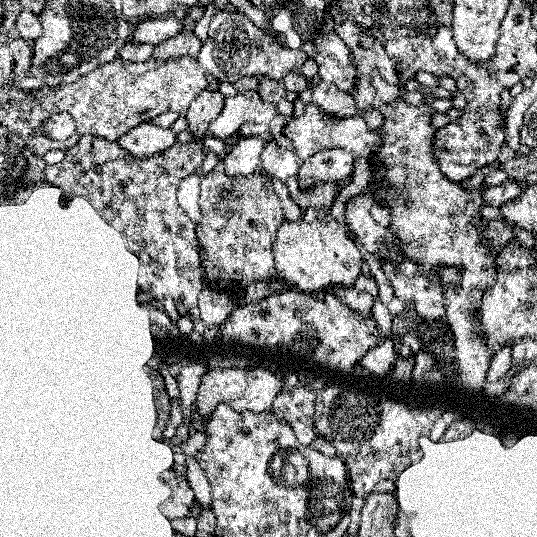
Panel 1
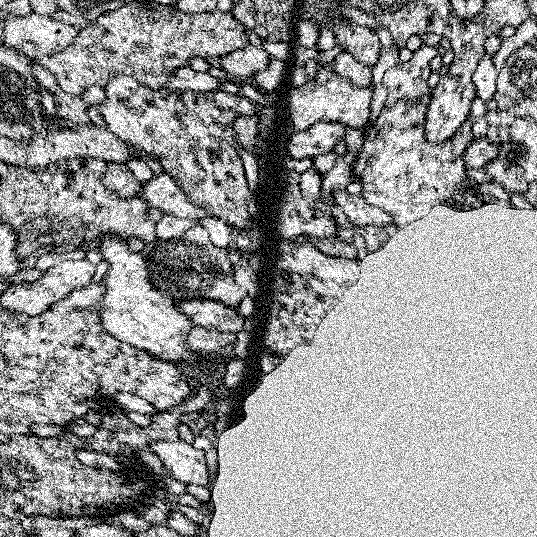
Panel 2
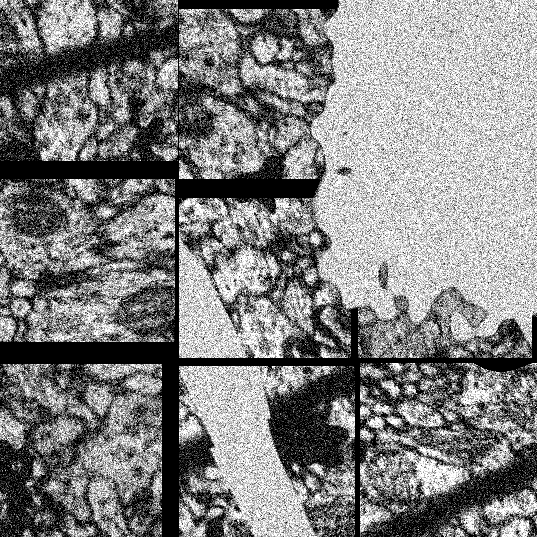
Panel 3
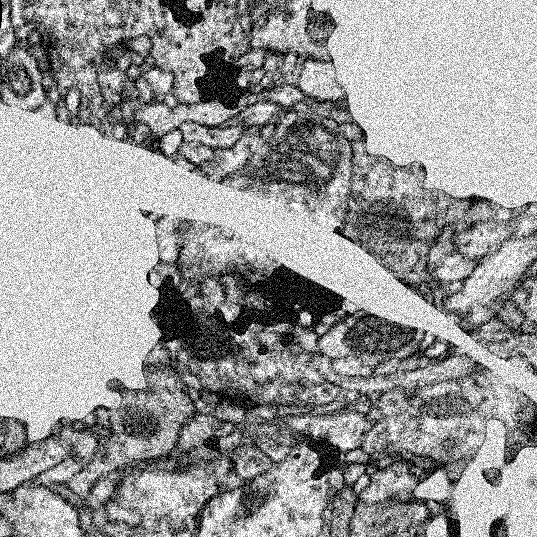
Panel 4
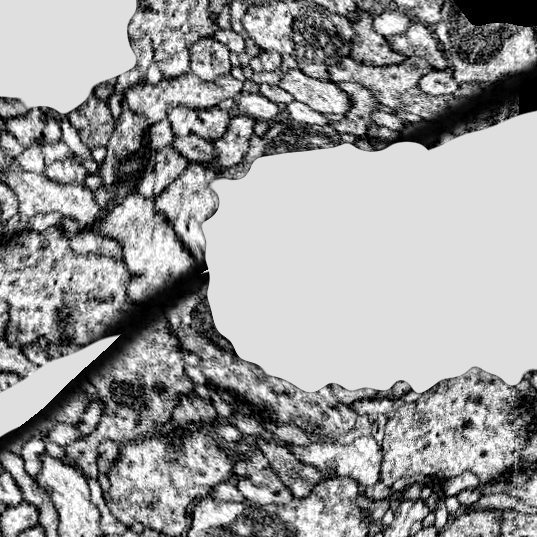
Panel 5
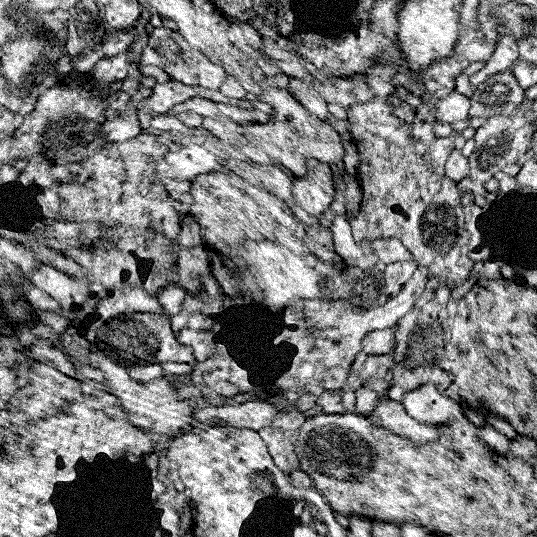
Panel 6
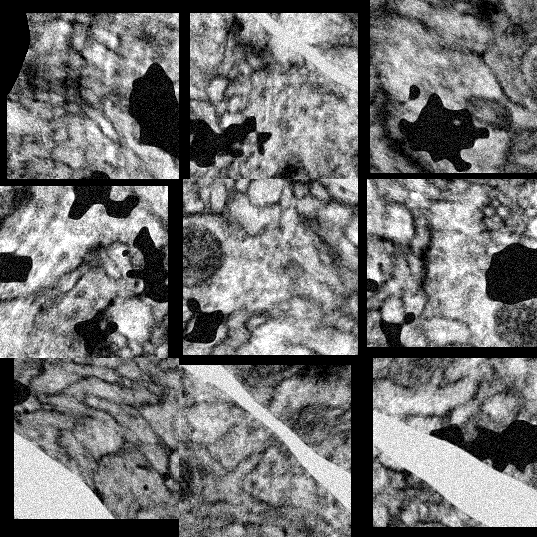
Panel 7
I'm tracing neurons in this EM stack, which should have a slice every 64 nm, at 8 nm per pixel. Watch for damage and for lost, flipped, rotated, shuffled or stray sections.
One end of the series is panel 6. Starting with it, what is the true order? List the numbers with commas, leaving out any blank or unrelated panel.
6, 7, 2, 1, 3, 5, 4

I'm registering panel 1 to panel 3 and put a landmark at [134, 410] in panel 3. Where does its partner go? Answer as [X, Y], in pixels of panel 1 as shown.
[512, 268]

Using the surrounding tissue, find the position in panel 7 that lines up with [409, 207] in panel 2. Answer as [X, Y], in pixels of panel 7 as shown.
[479, 318]

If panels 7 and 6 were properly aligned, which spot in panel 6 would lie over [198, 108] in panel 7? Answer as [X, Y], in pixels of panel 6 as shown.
[152, 321]

